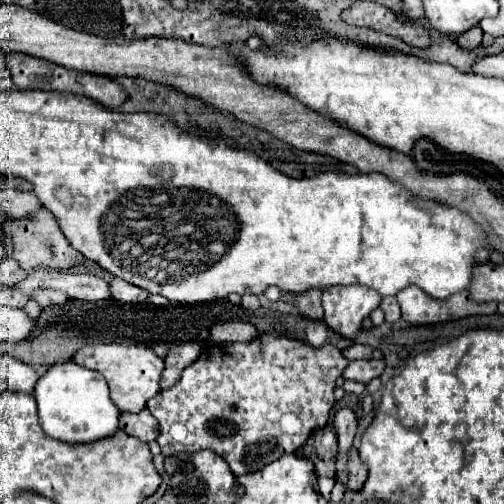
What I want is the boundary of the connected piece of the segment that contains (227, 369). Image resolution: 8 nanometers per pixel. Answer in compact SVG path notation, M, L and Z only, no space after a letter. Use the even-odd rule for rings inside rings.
M264 334L246 344L210 346L182 372L176 386L158 392L156 398L148 400L148 410L160 422L160 436L156 442L164 456L208 448L218 452L236 476L256 472L278 456L292 454L302 448L310 434L328 422L334 406L336 380L342 376L346 366L348 360L332 344L312 348L278 334Z

